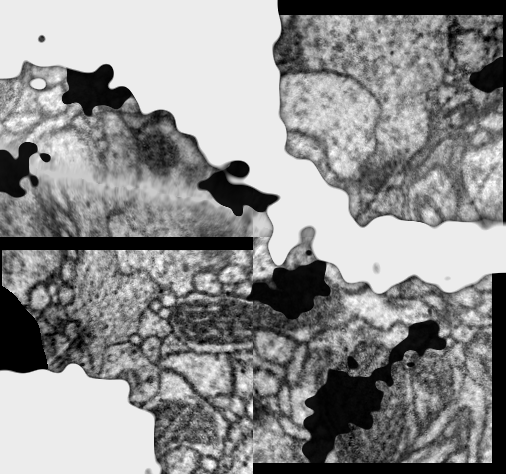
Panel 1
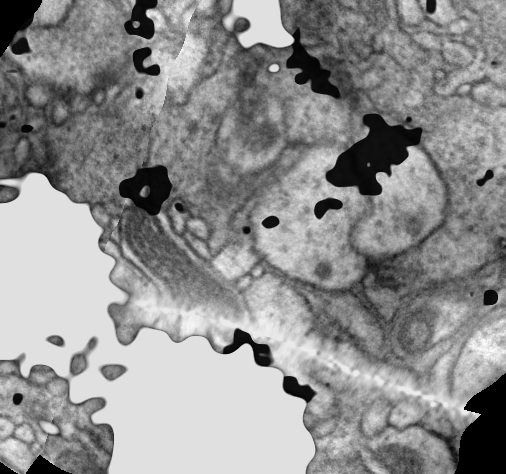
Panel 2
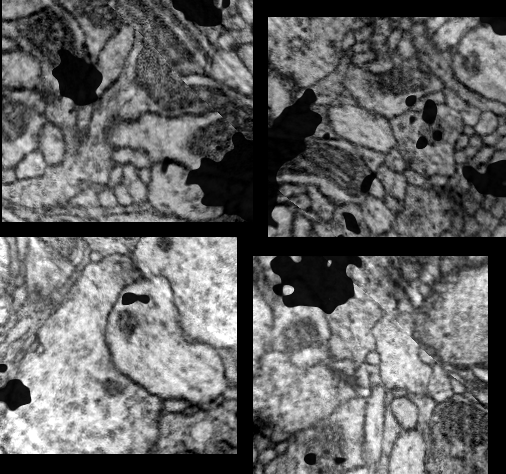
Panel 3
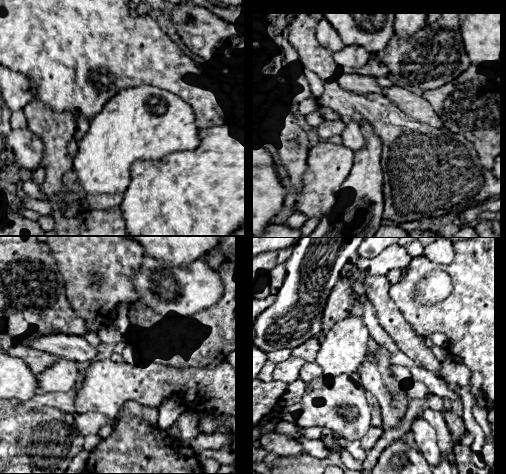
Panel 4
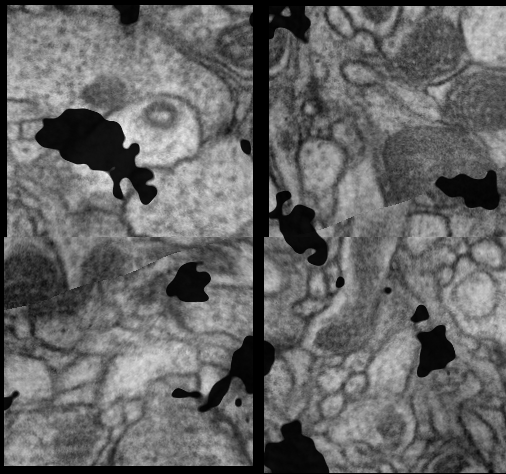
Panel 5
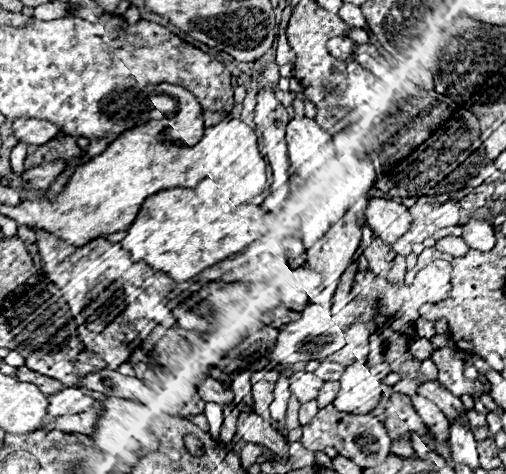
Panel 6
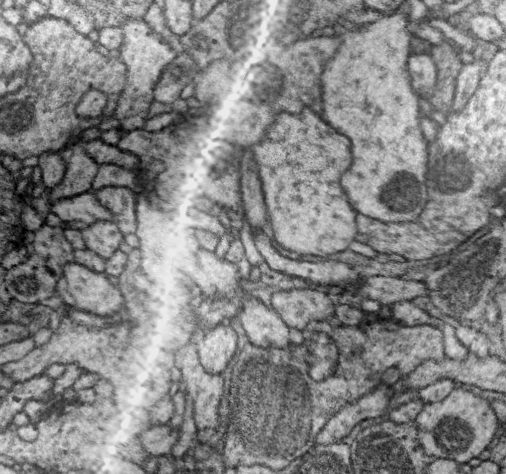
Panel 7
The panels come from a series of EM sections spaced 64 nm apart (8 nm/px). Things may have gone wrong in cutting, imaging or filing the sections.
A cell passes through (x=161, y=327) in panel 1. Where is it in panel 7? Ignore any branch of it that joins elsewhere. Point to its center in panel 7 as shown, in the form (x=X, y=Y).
(x=103, y=237)

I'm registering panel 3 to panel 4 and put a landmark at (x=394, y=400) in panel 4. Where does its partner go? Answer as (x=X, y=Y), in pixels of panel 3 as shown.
(x=416, y=79)

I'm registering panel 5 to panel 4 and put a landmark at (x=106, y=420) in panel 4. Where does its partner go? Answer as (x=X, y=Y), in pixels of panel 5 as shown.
(x=137, y=402)

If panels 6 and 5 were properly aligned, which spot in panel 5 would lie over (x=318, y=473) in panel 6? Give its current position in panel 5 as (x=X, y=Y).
(x=345, y=468)

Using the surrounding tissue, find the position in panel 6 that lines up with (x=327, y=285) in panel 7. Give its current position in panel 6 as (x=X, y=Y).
(x=279, y=126)

